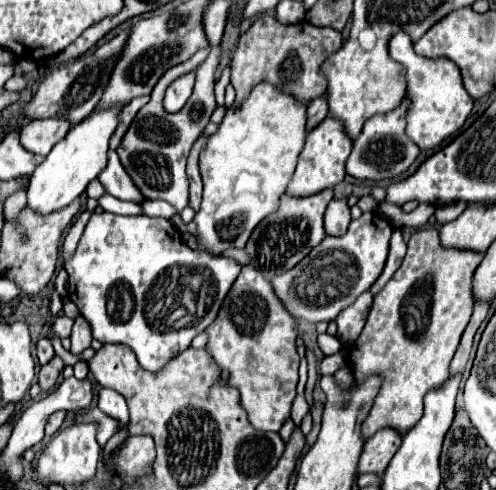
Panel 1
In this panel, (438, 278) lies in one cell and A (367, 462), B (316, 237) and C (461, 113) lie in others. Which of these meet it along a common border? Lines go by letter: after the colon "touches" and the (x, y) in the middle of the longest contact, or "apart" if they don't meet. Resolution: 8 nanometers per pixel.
A: touches (383, 428)
B: apart
C: apart

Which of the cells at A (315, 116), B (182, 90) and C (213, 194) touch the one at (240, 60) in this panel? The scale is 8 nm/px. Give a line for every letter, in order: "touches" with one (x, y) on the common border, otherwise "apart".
A: touches (316, 97)
B: apart
C: touches (278, 88)

